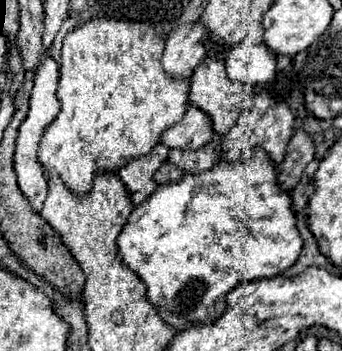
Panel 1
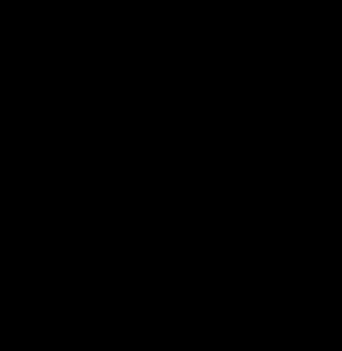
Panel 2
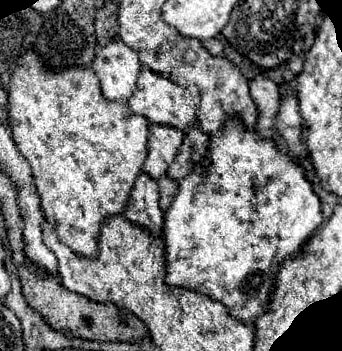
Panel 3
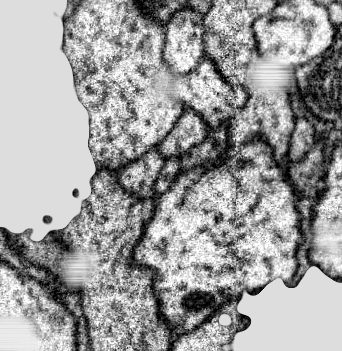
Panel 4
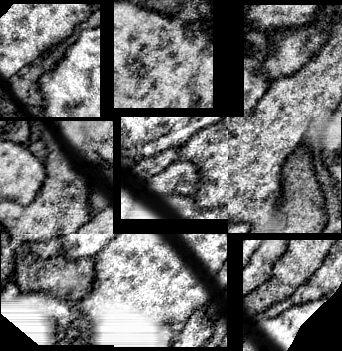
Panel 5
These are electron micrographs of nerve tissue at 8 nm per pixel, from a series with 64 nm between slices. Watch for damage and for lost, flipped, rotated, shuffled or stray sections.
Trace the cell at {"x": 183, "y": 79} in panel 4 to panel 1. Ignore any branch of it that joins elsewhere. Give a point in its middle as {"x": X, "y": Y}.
{"x": 209, "y": 89}

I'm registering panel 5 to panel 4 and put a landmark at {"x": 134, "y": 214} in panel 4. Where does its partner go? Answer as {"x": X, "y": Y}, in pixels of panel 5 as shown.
{"x": 222, "y": 143}

